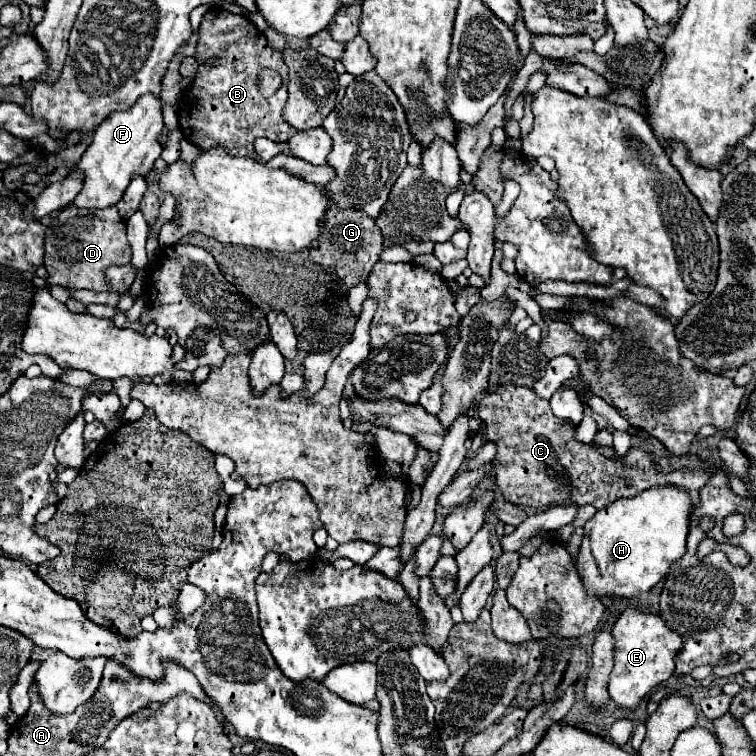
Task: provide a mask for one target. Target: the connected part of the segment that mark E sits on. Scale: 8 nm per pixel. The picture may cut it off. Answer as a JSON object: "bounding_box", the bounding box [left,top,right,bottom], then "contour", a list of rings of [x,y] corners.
{"bounding_box":[609,605,683,709],"contour":[[[629,605],[613,625],[615,665],[609,679],[609,695],[621,707],[635,709],[639,701],[657,685],[667,681],[675,671],[675,657],[683,647],[683,639],[673,631],[661,615],[645,613]]]}

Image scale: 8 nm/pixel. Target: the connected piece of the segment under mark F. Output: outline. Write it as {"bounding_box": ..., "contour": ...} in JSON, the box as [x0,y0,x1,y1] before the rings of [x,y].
{"bounding_box":[73,93,163,209],"contour":[[[145,93],[131,109],[111,113],[95,131],[93,143],[83,153],[77,167],[85,173],[85,185],[75,197],[73,205],[87,209],[105,209],[115,205],[129,185],[129,179],[137,173],[147,175],[153,163],[161,157],[163,147],[157,137],[163,131],[163,99],[153,93]]]}

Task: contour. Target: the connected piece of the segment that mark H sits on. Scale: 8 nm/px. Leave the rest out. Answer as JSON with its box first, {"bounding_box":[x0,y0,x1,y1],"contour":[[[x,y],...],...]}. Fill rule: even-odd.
{"bounding_box":[577,485,693,597],"contour":[[[657,485],[649,487],[635,497],[617,499],[609,507],[595,513],[591,521],[585,525],[585,541],[581,543],[581,551],[577,555],[577,573],[581,575],[589,595],[595,597],[637,597],[641,593],[651,591],[661,579],[667,577],[671,565],[685,555],[685,543],[689,535],[689,523],[693,513],[693,499],[685,489],[673,485]]]}

